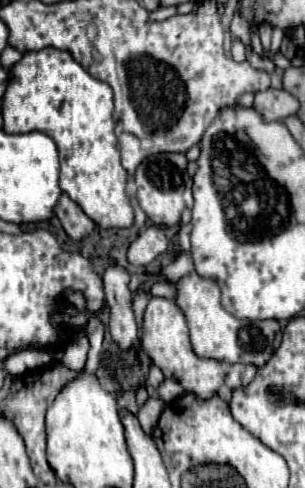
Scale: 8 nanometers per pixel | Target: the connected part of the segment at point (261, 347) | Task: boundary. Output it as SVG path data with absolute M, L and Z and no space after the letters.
M191 271L175 285L175 289L177 289L177 305L185 313L189 329L191 329L193 351L199 357L223 361L229 365L233 365L233 363L249 365L251 363L255 367L263 367L275 353L275 339L277 339L277 347L279 347L279 343L281 343L279 323L275 319L241 321L241 319L233 317L231 313L227 313L221 307L221 295L219 295L219 287L215 285L215 281L205 281L195 271Z

